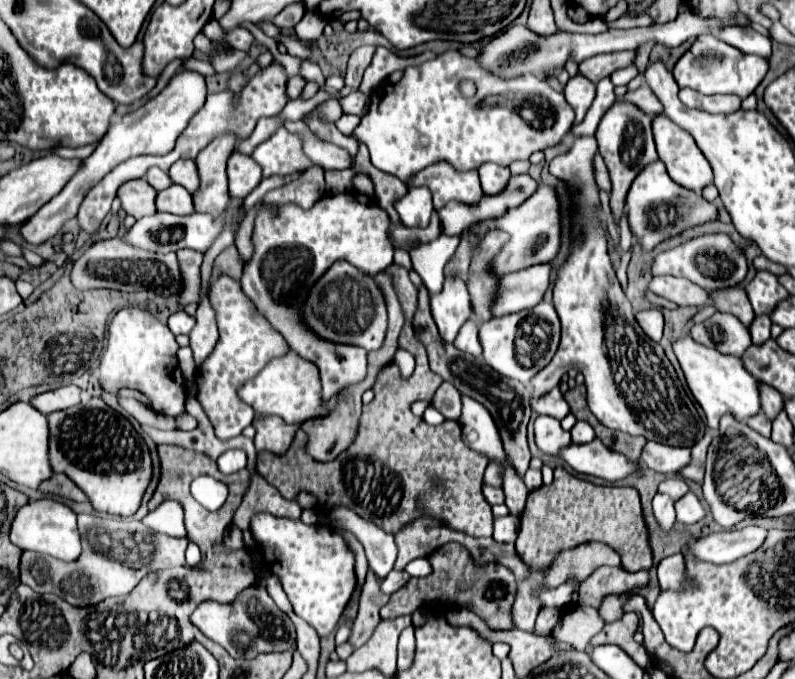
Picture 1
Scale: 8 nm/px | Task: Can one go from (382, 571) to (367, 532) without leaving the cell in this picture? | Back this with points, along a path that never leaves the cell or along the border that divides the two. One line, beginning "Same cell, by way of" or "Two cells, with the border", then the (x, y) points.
Same cell, by way of (370, 552)

